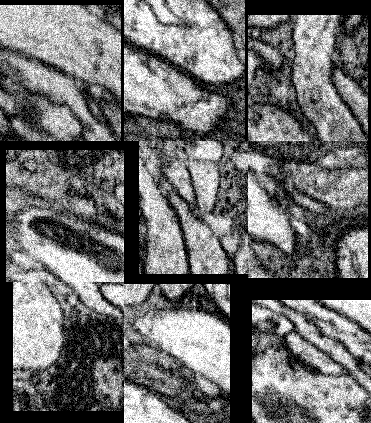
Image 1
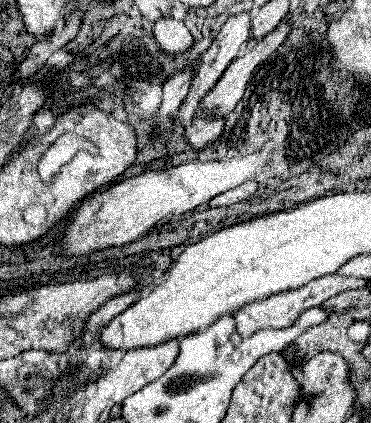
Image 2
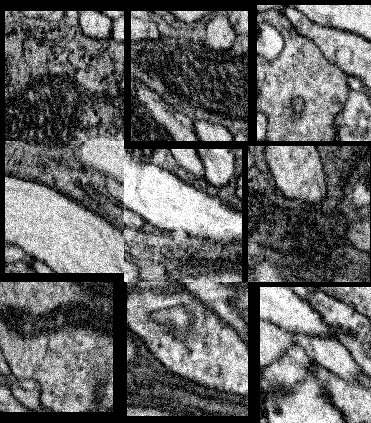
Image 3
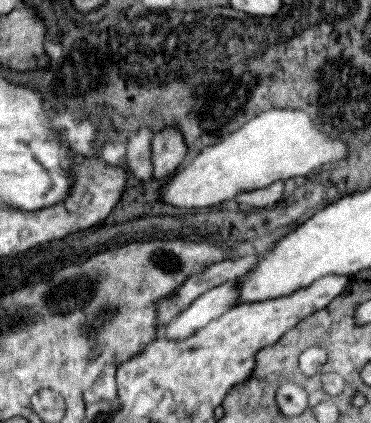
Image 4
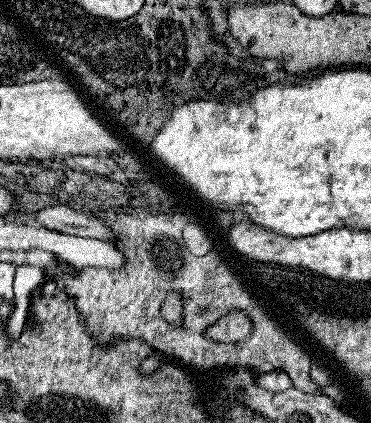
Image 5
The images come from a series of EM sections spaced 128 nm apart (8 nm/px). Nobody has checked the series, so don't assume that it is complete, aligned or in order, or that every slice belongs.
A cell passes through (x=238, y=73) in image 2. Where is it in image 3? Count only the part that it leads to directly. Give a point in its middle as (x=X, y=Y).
(x=180, y=128)

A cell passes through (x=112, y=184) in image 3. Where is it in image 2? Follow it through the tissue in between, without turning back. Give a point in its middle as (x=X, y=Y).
(x=233, y=197)

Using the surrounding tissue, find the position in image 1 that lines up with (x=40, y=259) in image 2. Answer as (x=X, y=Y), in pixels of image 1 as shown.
(x=194, y=106)

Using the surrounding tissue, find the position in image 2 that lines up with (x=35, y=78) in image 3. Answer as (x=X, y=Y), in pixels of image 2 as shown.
(x=339, y=40)

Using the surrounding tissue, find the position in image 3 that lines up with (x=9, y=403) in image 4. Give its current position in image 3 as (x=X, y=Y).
(x=96, y=398)

